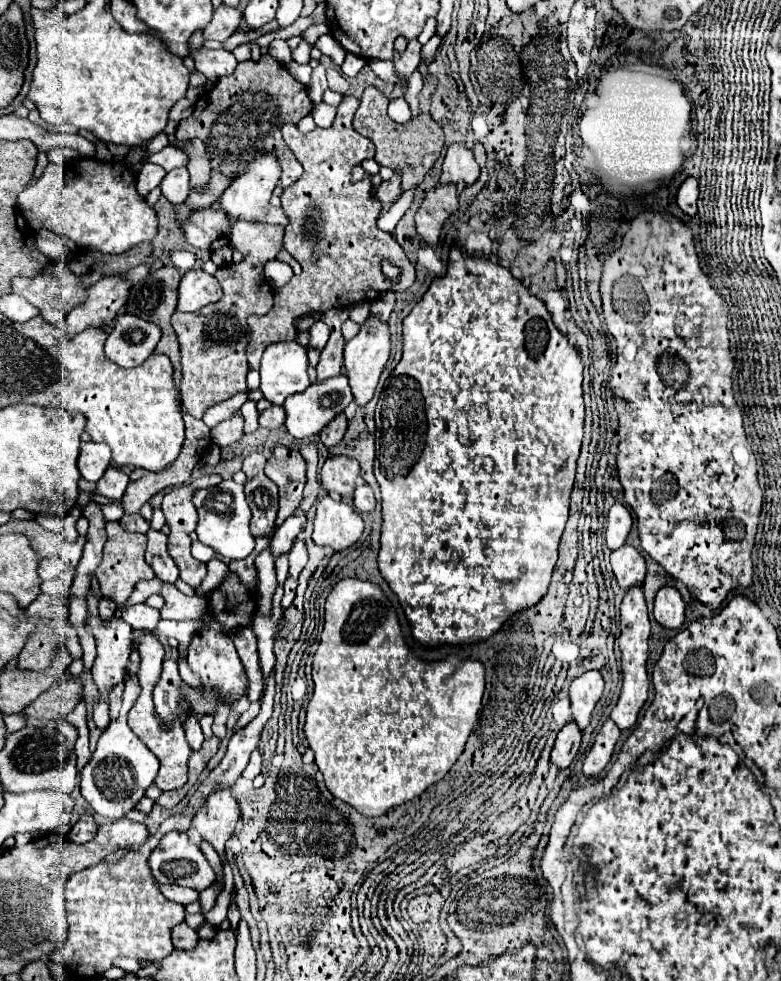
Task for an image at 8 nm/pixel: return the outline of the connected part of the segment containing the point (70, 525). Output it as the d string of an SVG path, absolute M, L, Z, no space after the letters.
M75 506L75 508L63 518L63 536L65 536L67 540L73 540L73 536L79 536L77 530L75 530L75 522L79 520L79 516L81 516L81 508Z

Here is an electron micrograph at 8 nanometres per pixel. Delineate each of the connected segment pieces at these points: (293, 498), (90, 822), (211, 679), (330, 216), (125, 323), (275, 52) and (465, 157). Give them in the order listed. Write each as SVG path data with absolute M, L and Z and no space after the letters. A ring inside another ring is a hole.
M279 446L273 450L265 464L265 474L279 486L279 510L274 531L289 516L293 516L301 504L305 478L305 458L295 446Z
M81 816L77 824L71 828L71 832L67 834L67 838L75 844L85 844L93 840L95 834L97 834L97 822L93 820L93 816Z
M209 628L197 632L189 644L187 662L189 662L189 668L203 680L203 686L217 690L229 702L237 702L241 698L241 694L245 694L245 690L247 690L245 668L237 656L233 640L227 634L221 634L221 632L209 630Z
M345 96L343 102L337 108L337 116L333 120L331 128L315 128L309 134L297 136L297 126L293 122L285 122L281 126L283 132L283 140L285 144L291 148L291 152L295 154L295 158L301 162L303 166L303 174L299 176L299 180L295 184L291 184L289 188L283 190L281 202L283 202L283 210L289 216L289 226L285 228L285 240L283 246L285 250L301 264L301 274L293 276L289 284L285 284L283 288L275 290L275 304L271 308L269 314L265 316L249 316L247 324L249 324L249 340L247 340L247 362L251 370L260 368L261 356L267 344L271 342L292 341L297 335L295 328L295 320L307 314L323 314L327 308L335 308L335 306L349 306L349 304L357 304L365 298L373 302L379 298L381 292L387 292L391 288L395 288L395 292L399 290L407 290L413 280L415 280L415 268L411 266L411 262L407 260L403 248L395 242L395 238L387 232L381 232L377 228L377 218L379 212L383 208L381 202L375 202L369 194L371 190L371 180L359 180L359 182L351 182L351 170L355 166L359 166L363 160L373 158L375 154L375 146L371 144L371 140L359 136L353 126L353 114L359 106L357 98ZM389 258L393 264L401 266L401 278L399 284L391 284L383 274L381 274L381 260Z
M119 314L105 342L105 356L121 368L135 368L147 360L161 338L159 326L135 314Z
M273 40L269 44L269 54L281 64L289 64L291 62L291 48L289 48L289 44L285 40Z
M451 144L443 162L441 182L465 188L471 186L477 178L479 178L479 166L473 158L473 152L461 144Z

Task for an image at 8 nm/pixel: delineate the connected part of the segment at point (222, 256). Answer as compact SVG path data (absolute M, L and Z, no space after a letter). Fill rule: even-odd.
M227 245L213 251L211 259L218 267L224 266L224 264L230 264L232 262L232 247Z

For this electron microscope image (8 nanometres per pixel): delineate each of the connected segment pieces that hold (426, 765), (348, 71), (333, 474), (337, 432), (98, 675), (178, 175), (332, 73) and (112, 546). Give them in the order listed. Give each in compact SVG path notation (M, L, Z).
M343 578L335 584L335 588L331 590L331 594L327 596L325 602L325 624L323 624L323 634L321 634L321 642L319 648L313 656L313 696L307 704L307 720L305 720L305 738L309 748L315 754L315 764L319 768L319 772L325 778L325 786L327 790L347 802L349 806L353 806L357 812L361 812L363 816L381 816L383 812L401 806L409 800L413 800L415 796L423 794L431 784L443 780L443 776L449 772L449 768L453 766L453 762L457 762L457 758L461 756L465 742L471 734L471 728L477 720L477 712L481 708L481 698L483 698L483 690L485 690L485 668L483 664L475 662L475 660L459 660L457 656L451 656L443 662L423 662L419 658L413 656L413 652L405 646L405 640L401 636L401 626L397 622L395 610L391 606L391 602L385 598L385 594L381 592L379 586L371 584L371 582L363 582L363 580L355 580L355 578Z
M348 53L341 65L341 71L348 77L355 77L365 65L366 60L364 58Z
M329 456L321 468L321 484L327 492L351 496L355 478L359 476L359 462L349 456Z
M335 416L335 420L331 420L331 424L327 424L327 428L323 428L319 438L327 448L331 448L331 446L337 446L343 440L345 432L347 432L347 418Z
M89 590L87 596L87 610L87 626L91 628L97 642L97 656L91 666L91 674L99 692L109 692L123 680L131 652L131 626L115 616L103 622L97 612L97 596L93 594L93 590Z
M177 168L175 172L167 172L167 176L161 182L161 192L169 200L171 206L179 206L189 196L189 172L187 168Z
M329 68L329 70L327 70L327 84L329 84L331 90L341 92L341 94L345 94L345 92L349 90L349 82L347 82L347 80L343 78L343 74L341 74L339 70L335 70L335 68Z
M107 522L105 530L107 530L107 542L103 548L103 562L97 566L97 580L103 596L113 598L117 604L125 604L139 580L149 580L149 576L151 578L155 576L153 568L145 562L147 538L143 534L131 534L123 530L119 522Z

